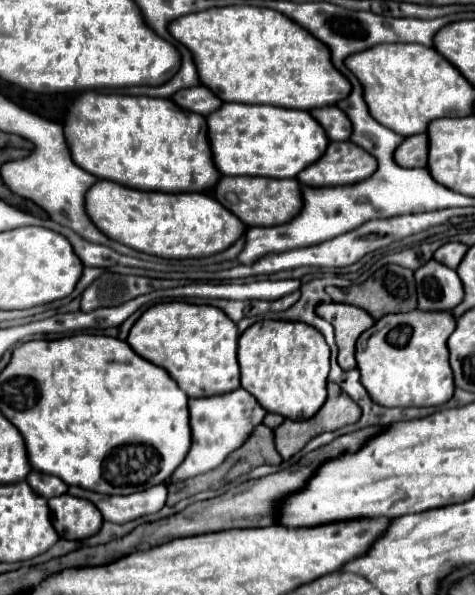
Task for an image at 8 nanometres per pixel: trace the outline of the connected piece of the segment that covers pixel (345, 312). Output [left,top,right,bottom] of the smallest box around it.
[316,303,374,369]

